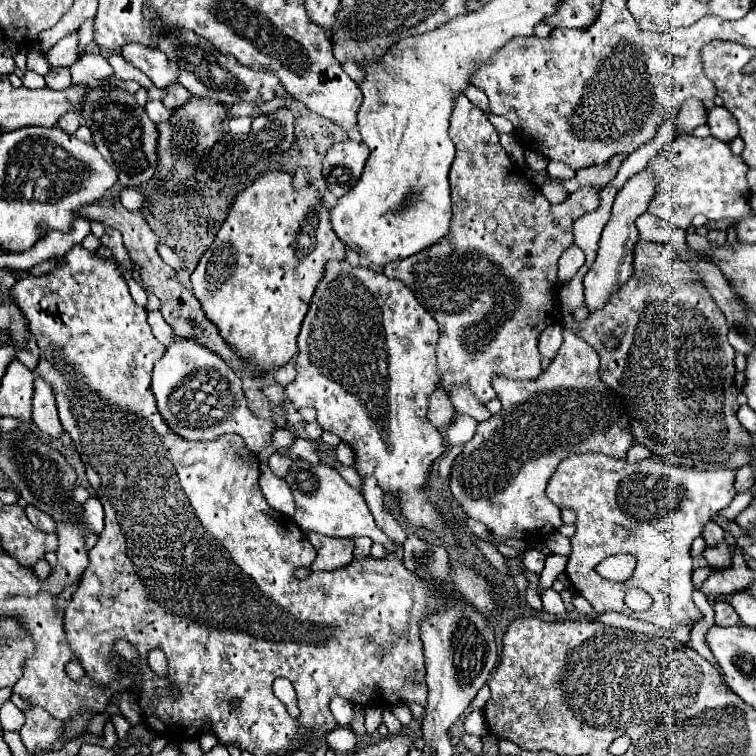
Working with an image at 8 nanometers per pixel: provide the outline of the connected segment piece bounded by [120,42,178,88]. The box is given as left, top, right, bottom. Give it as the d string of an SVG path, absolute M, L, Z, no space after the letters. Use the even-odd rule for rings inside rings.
M130 42L120 48L126 62L142 70L158 88L166 88L178 76L178 66L166 58L158 48L142 46L138 42Z

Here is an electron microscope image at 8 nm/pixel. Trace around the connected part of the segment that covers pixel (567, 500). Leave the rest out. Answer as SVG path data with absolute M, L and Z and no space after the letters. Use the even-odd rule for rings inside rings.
M570 454L564 458L556 472L552 474L546 496L558 506L568 508L576 514L576 534L572 536L572 554L566 566L566 576L572 586L582 594L596 612L622 612L626 616L651 623L659 629L672 632L676 624L698 622L702 618L700 610L692 602L692 556L690 546L696 536L702 534L704 524L712 520L722 508L726 508L736 496L734 490L734 470L692 470L676 468L672 464L656 462L652 458L640 462L616 460L606 454ZM614 554L634 554L638 564L626 582L612 582L594 574L594 568L608 556Z

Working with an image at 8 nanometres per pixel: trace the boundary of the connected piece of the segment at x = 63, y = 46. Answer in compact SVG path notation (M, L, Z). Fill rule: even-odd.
M72 32L70 36L62 38L58 44L54 44L48 52L46 58L52 68L56 66L72 66L78 58L78 32Z

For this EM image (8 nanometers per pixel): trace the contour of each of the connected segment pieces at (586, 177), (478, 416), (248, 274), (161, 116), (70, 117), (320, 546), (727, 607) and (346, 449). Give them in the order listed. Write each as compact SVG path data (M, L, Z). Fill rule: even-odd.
M614 156L612 160L608 160L606 164L600 166L588 166L588 168L580 168L576 170L576 176L570 180L560 180L560 184L564 186L564 190L568 194L574 194L574 190L582 190L586 186L594 186L594 188L602 188L606 186L618 172L622 160L626 156Z
M466 386L452 388L450 400L452 400L452 406L454 406L456 414L468 414L468 416L472 416L478 422L484 422L484 420L488 420L492 416L488 412L488 408L484 404L480 404Z
M272 170L238 192L226 222L192 274L192 292L200 300L206 316L218 326L222 338L238 356L262 370L284 366L298 352L298 330L310 306L310 298L322 280L326 262L344 260L346 256L346 244L334 234L328 218L330 208L318 200L318 188L306 184L302 190L296 190L292 182L292 172Z
M148 102L146 104L146 112L148 112L150 120L156 122L156 124L158 122L166 122L170 118L170 110L166 110L162 102Z
M70 110L70 112L66 112L62 118L60 118L60 122L58 122L58 126L62 128L62 130L66 130L68 134L74 134L76 132L76 128L80 126L80 114L76 112L76 110Z
M308 532L308 540L318 550L318 556L312 564L314 572L334 572L350 564L352 556L352 540L350 538L326 538L314 532Z
M718 601L713 606L715 612L715 624L728 627L737 625L740 618L735 609L726 601Z
M340 442L338 446L336 446L336 456L340 458L340 462L344 464L344 466L352 466L354 464L354 454L352 454L352 450L350 450L350 446L348 444L344 444L344 442Z

